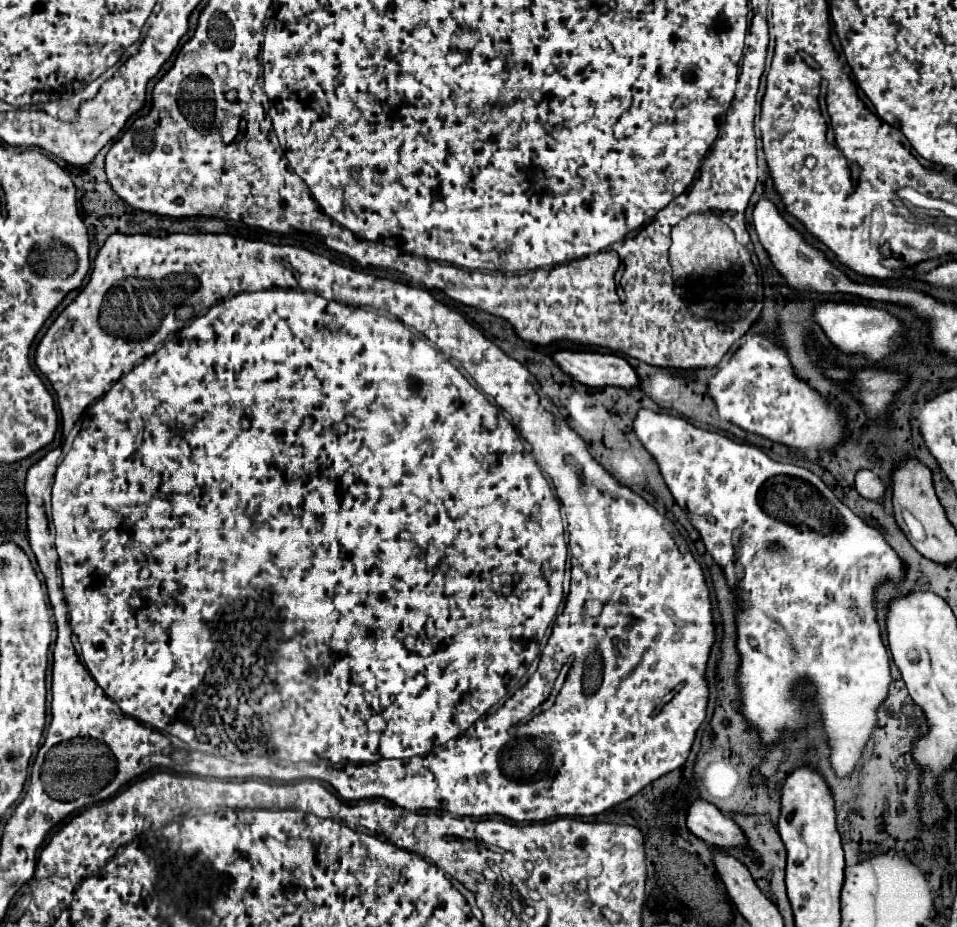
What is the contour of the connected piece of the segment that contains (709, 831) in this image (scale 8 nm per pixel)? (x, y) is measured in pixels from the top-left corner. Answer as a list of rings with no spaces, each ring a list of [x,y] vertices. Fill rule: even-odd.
[[[692,800],[686,808],[686,826],[688,830],[708,842],[710,846],[730,848],[730,846],[744,846],[744,834],[726,814],[722,814],[714,804],[706,800]]]

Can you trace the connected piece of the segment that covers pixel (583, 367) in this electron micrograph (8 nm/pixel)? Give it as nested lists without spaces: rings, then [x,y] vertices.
[[[558,350],[552,354],[552,360],[556,360],[556,366],[572,380],[590,388],[600,388],[608,384],[622,388],[638,386],[638,376],[634,368],[616,354]]]

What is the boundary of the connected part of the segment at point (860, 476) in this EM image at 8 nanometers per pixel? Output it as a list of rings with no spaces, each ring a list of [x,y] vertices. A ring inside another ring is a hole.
[[[860,470],[856,474],[856,492],[864,498],[864,500],[872,500],[872,502],[882,502],[884,492],[886,492],[886,484],[882,482],[882,478],[870,470]]]

